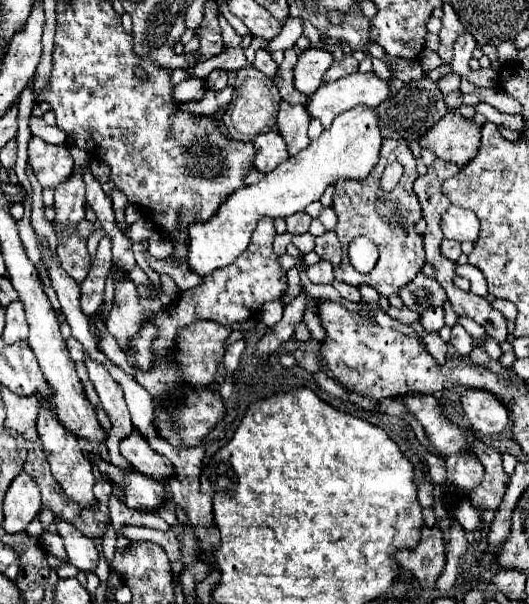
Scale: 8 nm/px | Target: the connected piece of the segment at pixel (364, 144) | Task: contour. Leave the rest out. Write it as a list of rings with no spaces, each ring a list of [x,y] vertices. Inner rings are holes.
[[[355,106],[351,112],[343,112],[343,116],[333,120],[329,130],[321,132],[321,136],[297,156],[279,164],[279,168],[263,176],[257,184],[235,190],[225,202],[221,202],[215,216],[209,220],[189,226],[189,270],[199,276],[207,276],[217,268],[233,264],[235,258],[249,246],[251,234],[263,216],[273,220],[287,218],[295,212],[301,212],[307,204],[319,200],[323,190],[337,180],[365,180],[379,162],[381,142],[383,136],[379,128],[379,116],[373,108]]]

